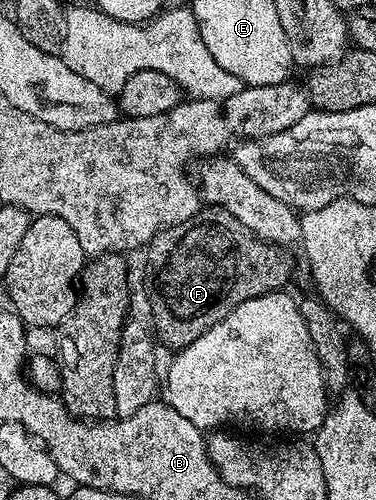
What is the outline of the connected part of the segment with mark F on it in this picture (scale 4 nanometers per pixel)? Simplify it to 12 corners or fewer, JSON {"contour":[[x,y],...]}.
{"contour":[[203,207],[160,230],[157,340],[174,351],[265,293],[294,261],[236,215]]}

